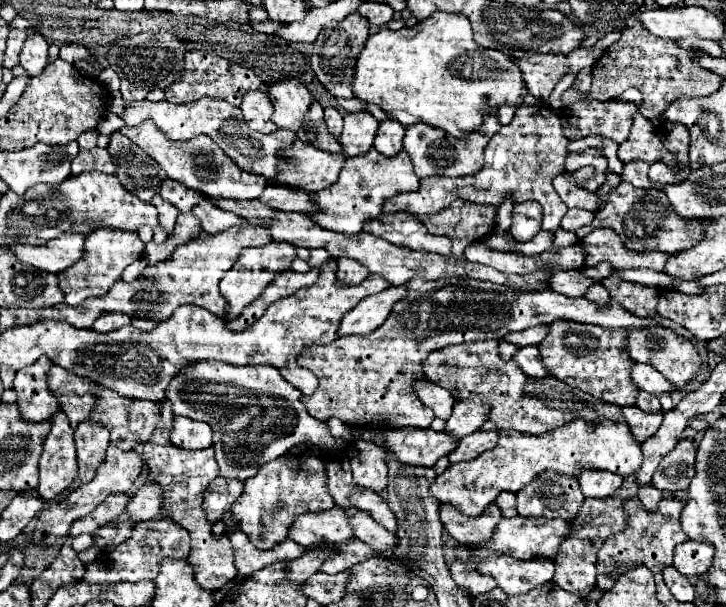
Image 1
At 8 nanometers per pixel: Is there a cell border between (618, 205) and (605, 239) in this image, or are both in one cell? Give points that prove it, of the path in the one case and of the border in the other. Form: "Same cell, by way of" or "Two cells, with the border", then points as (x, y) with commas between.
Two cells, with the border (580, 242), (593, 230), (608, 228), (614, 230), (620, 236), (624, 249), (636, 253), (656, 252), (670, 255)

